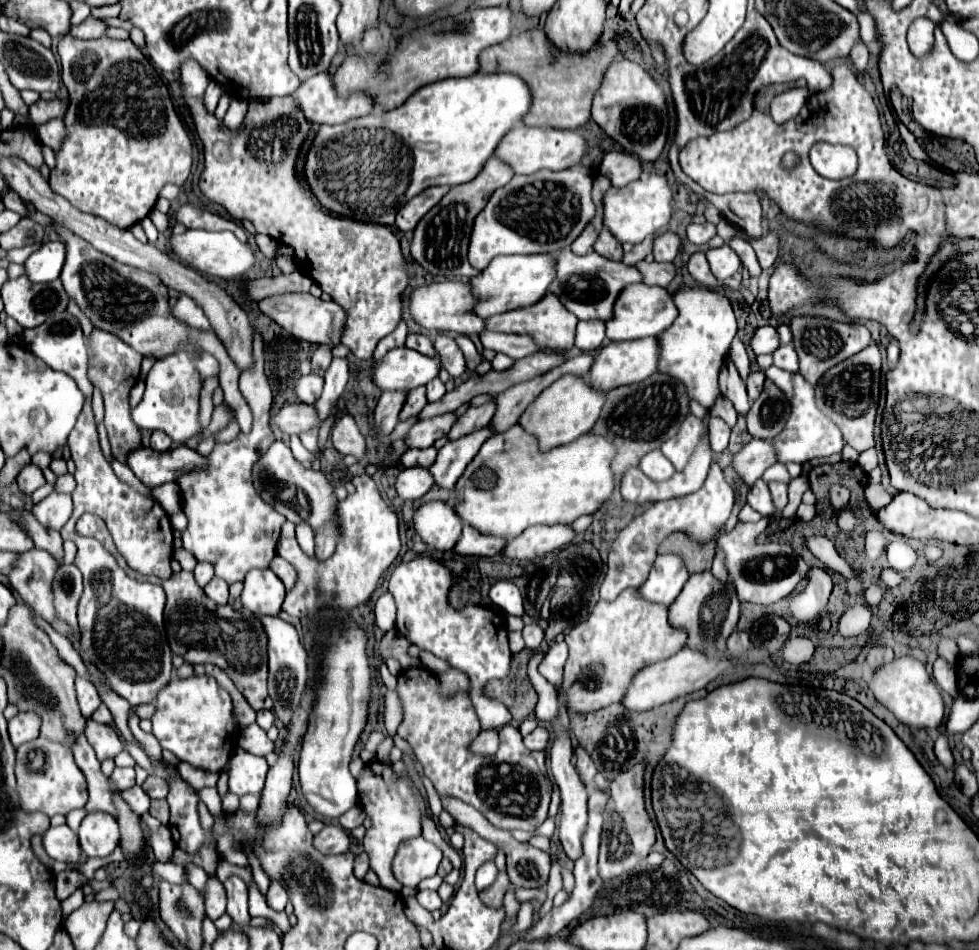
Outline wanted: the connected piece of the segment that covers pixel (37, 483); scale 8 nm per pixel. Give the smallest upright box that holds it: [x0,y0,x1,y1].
[17,464,45,494]

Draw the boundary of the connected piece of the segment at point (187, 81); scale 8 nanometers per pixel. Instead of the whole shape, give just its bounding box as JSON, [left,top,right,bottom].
[179,58,209,96]

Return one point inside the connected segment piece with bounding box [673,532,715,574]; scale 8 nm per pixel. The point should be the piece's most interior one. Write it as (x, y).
(696, 559)

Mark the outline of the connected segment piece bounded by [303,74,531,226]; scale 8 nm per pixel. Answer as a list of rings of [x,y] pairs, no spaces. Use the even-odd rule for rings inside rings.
[[[513,74],[439,80],[419,88],[395,110],[371,112],[337,126],[321,124],[303,164],[307,186],[333,214],[393,226],[397,212],[425,188],[473,180],[503,134],[527,114],[529,104],[527,84]]]

